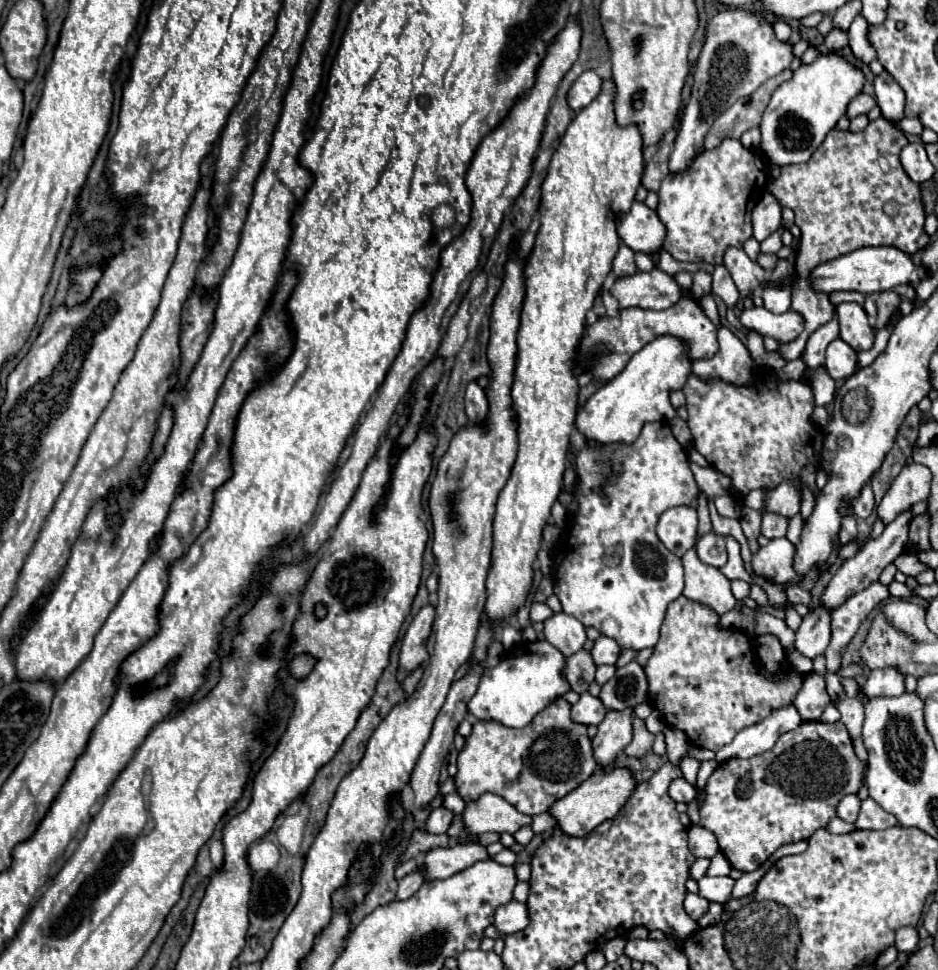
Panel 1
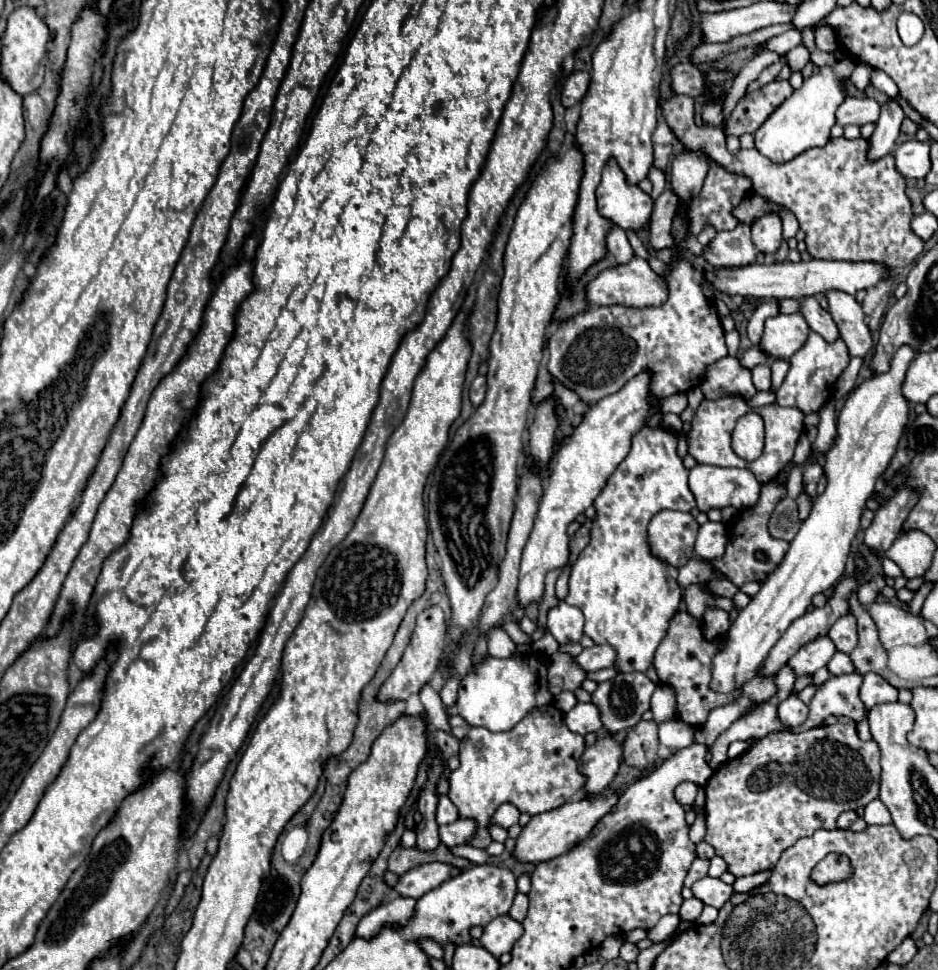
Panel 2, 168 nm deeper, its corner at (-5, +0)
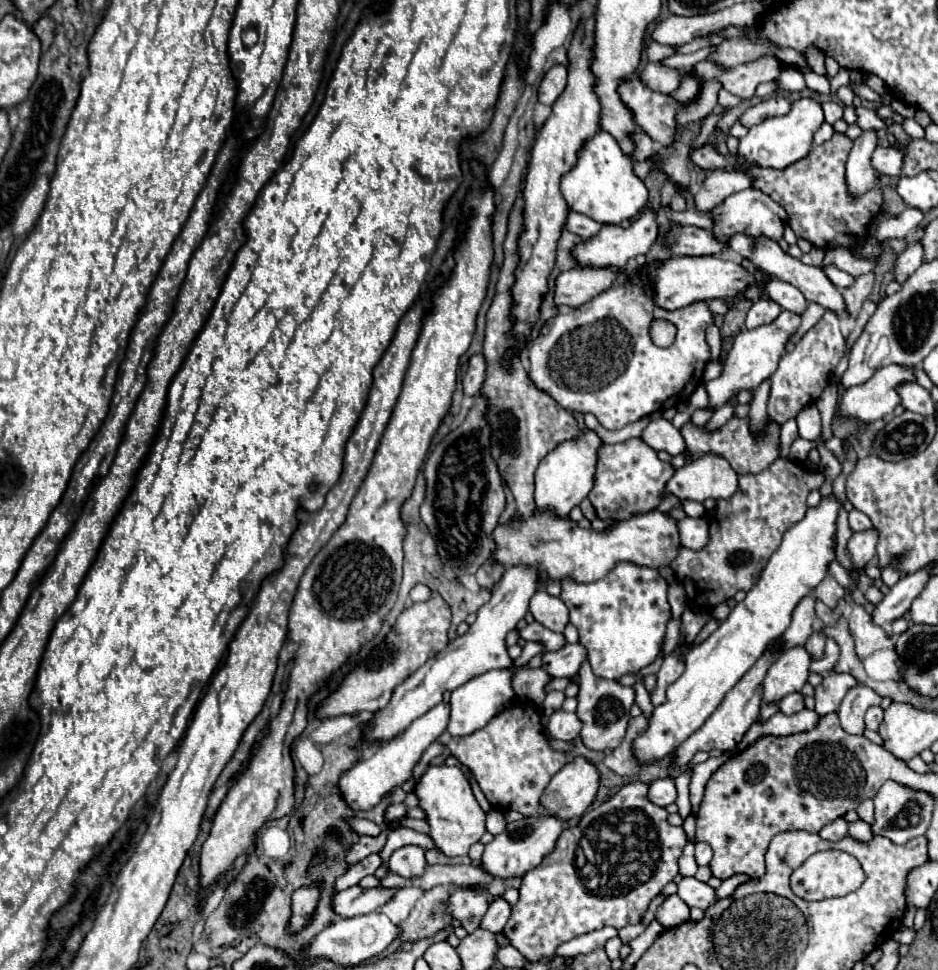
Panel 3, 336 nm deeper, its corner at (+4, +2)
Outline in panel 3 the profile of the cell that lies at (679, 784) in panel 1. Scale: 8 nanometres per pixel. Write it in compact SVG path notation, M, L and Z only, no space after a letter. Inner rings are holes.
M656 779L652 781L650 785L650 791L648 791L648 799L654 803L654 805L660 805L660 807L666 807L670 803L676 803L676 785L674 785L674 779Z

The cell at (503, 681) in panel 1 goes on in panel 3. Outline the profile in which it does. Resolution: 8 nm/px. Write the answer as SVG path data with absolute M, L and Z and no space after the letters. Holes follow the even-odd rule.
M510 669L486 671L484 675L476 675L476 677L468 679L468 683L464 683L452 691L452 697L450 697L452 713L450 713L448 733L452 737L458 737L458 735L470 735L470 733L482 729L496 713L500 713L504 709L504 705L508 705L514 699L516 699L516 693L512 691L512 671Z

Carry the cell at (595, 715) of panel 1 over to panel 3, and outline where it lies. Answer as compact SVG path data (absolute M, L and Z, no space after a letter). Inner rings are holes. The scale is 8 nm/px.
M554 711L548 719L548 731L552 737L556 739L576 739L580 735L580 729L582 729L582 723L578 719L576 713L570 713L570 711Z

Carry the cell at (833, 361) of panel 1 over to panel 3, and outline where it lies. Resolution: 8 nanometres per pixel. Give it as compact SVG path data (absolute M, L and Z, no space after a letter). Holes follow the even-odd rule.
M782 279L768 281L766 287L764 287L764 291L772 297L772 301L780 303L782 309L792 311L796 315L802 315L804 309L808 307L808 301L804 299L804 295L796 287L792 287L790 283L784 283Z

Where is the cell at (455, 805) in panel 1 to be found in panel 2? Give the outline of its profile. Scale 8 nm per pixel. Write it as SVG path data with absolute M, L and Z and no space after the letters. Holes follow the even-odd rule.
M447 795L439 797L439 803L437 803L437 811L435 811L435 821L439 825L445 825L445 823L453 823L457 819L457 809L453 809L453 803L449 801Z

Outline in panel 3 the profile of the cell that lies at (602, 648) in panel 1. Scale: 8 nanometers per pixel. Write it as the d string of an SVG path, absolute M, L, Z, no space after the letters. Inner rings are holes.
M566 643L562 649L542 655L542 667L552 677L572 677L584 661L588 661L588 651L582 643Z

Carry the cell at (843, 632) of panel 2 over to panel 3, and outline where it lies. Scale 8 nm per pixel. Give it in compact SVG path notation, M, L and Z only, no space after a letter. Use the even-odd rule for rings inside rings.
M814 631L806 643L806 649L808 653L814 657L814 659L820 659L822 653L824 653L824 641L826 641L826 635L822 631Z

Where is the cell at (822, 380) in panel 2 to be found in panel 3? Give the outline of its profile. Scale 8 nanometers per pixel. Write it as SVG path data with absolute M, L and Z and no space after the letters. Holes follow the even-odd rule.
M826 311L822 319L802 335L802 339L796 343L794 351L782 355L778 369L770 377L772 389L770 389L770 401L768 401L768 417L776 423L786 423L788 419L796 417L806 405L814 403L824 387L830 383L832 371L846 353L846 341L838 327L838 317L832 311Z

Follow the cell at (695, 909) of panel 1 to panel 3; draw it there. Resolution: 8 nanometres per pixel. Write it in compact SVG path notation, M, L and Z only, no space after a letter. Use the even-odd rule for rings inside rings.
M670 895L656 911L656 919L666 927L678 927L682 923L686 923L690 919L690 907L678 897L678 895Z

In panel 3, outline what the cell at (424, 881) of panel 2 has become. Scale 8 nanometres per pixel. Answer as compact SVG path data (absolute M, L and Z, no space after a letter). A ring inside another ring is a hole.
M354 885L354 887L344 889L336 895L334 911L342 917L364 915L364 913L370 913L370 911L384 907L396 893L398 893L396 887L378 885L374 889L364 889L360 885Z

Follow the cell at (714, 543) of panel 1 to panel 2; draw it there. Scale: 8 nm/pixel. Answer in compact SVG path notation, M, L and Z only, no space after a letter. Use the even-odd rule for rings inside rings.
M707 521L699 527L699 535L695 541L695 553L701 559L717 559L721 553L725 553L725 527L723 523Z

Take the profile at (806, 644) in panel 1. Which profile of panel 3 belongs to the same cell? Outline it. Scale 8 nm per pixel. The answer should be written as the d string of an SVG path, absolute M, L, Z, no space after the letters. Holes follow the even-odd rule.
M792 647L792 651L784 651L784 655L778 655L764 677L762 701L780 701L784 695L800 691L808 681L810 663L812 657L808 655L806 647Z

